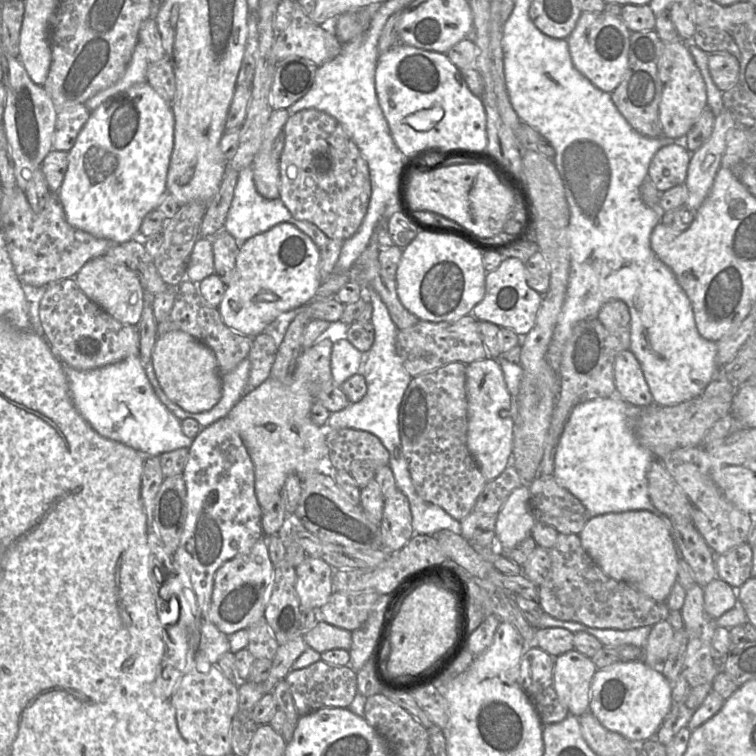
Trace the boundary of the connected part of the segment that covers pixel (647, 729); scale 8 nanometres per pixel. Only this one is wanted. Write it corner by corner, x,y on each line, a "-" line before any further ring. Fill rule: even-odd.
619,661
597,669
591,686
588,711
608,730
632,742
653,738
672,708
672,684
660,671
643,661

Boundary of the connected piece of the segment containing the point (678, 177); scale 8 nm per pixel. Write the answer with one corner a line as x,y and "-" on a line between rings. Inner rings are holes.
680,145
662,147
651,160
647,179
661,193
683,184
687,178
690,157
691,153

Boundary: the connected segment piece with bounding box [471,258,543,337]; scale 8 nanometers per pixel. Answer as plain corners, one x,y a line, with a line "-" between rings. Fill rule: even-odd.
506,258
500,266
486,275
485,296
472,310
478,321
487,321
500,328
509,328
520,337
533,328
542,296
530,288
526,280
525,264
518,258

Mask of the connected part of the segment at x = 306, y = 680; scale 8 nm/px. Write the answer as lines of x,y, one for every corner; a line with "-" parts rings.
322,660
299,670
290,670
285,681
300,716
321,708
348,708
358,693
356,673
350,667
332,665

